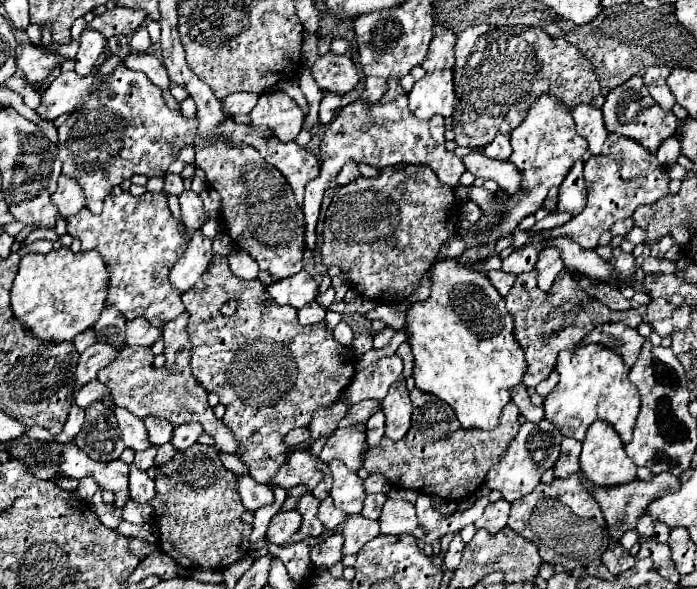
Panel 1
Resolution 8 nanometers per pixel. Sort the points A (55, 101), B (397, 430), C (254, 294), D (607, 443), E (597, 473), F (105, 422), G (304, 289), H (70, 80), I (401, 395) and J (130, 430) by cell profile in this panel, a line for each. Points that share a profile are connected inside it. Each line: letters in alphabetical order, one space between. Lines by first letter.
A H
B I
C
D E
F
G
J

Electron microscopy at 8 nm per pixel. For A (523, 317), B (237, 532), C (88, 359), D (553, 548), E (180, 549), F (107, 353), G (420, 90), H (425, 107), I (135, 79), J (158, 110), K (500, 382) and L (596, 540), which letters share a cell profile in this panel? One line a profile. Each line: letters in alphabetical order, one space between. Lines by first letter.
A
B E
C F
D L
G H
I J
K

